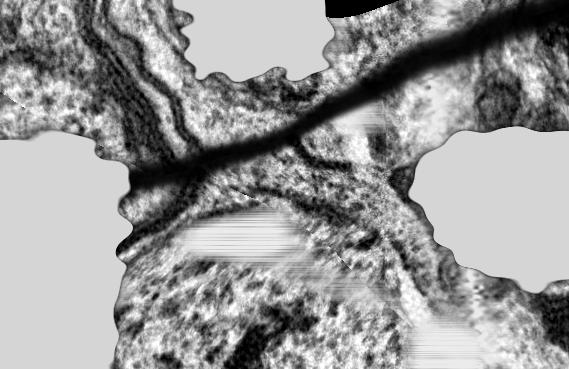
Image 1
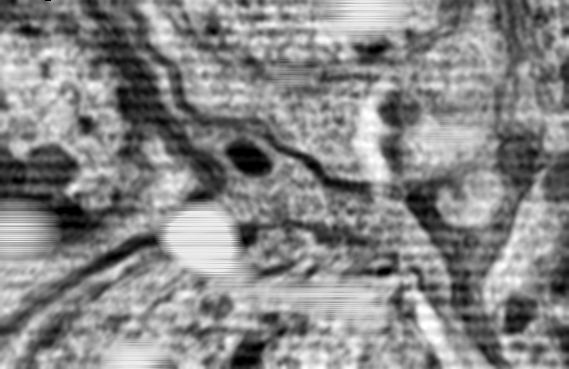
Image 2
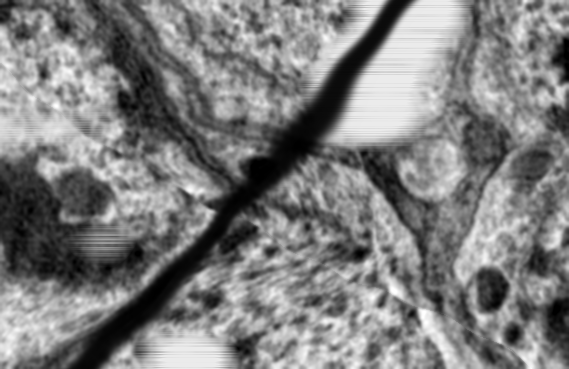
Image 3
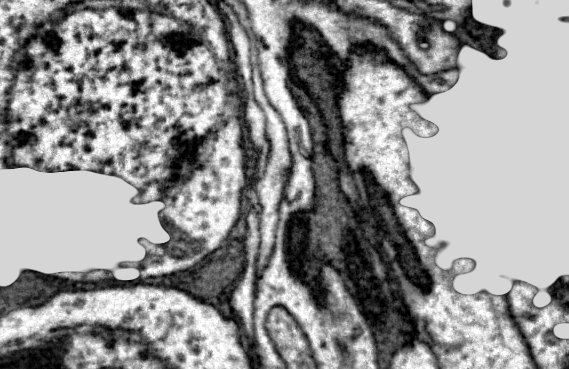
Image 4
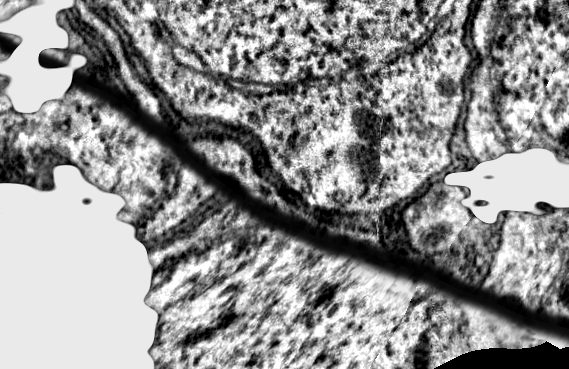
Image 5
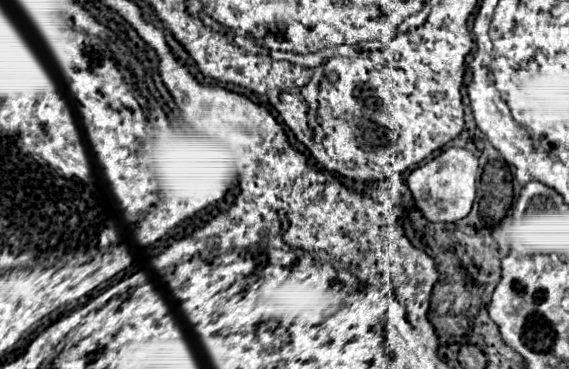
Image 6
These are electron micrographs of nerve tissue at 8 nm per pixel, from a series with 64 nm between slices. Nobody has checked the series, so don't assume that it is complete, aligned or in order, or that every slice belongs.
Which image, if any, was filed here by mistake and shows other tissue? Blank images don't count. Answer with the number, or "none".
4

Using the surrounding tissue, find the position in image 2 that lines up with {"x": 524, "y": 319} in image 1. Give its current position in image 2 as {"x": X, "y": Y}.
{"x": 543, "y": 350}

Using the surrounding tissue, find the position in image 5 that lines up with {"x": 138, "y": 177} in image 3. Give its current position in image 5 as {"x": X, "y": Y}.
{"x": 113, "y": 147}

